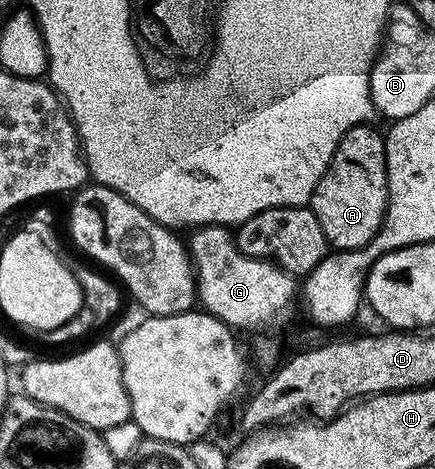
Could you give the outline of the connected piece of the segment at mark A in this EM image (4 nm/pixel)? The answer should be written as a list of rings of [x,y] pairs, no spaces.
[[[360,123],[343,133],[329,168],[315,185],[311,206],[330,248],[355,251],[377,236],[389,207],[385,136],[380,130],[377,132],[369,123]]]

